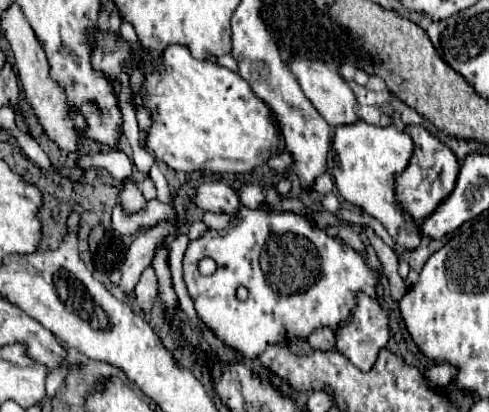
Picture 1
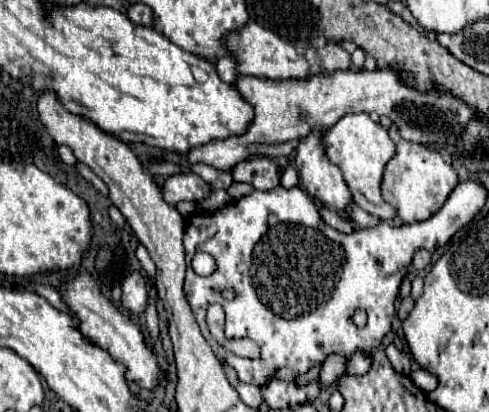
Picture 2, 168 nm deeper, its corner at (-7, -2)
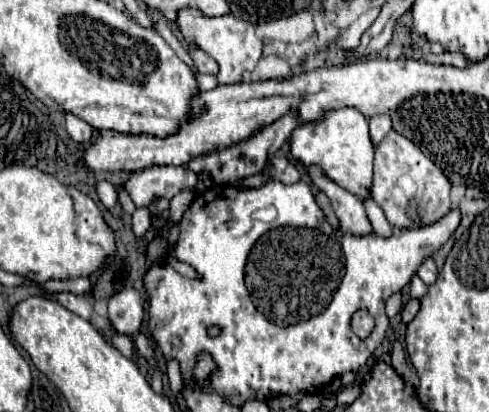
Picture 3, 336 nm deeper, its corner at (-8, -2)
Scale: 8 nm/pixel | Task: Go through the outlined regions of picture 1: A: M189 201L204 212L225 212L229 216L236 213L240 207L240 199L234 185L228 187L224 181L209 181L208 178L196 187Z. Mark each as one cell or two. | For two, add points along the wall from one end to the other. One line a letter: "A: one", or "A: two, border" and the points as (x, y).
A: one

